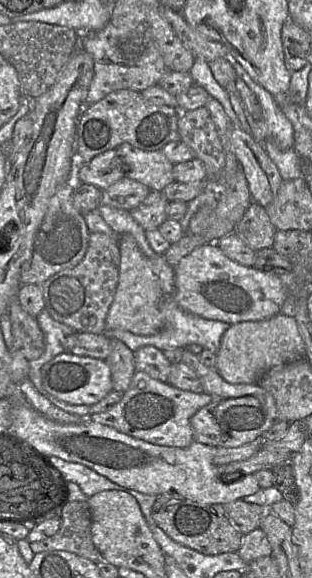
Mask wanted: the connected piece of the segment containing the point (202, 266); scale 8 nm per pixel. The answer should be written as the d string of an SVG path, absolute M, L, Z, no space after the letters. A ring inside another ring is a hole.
M217 243L195 248L174 269L178 306L205 319L229 325L266 320L279 314L286 300L286 288L277 273L240 265L226 257Z

